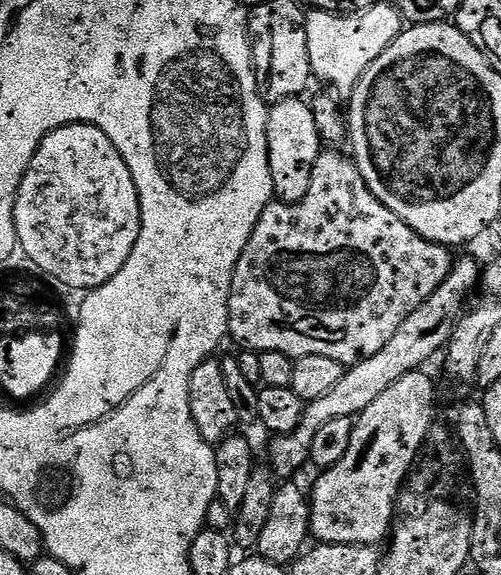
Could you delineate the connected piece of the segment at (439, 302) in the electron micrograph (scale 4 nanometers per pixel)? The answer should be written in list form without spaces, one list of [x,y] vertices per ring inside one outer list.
[[[457,258],[442,285],[438,285],[438,289],[434,289],[434,293],[430,293],[430,297],[426,297],[426,301],[422,301],[414,313],[404,318],[402,325],[398,325],[398,333],[394,333],[394,337],[390,337],[390,341],[382,345],[378,353],[374,353],[374,357],[366,357],[359,363],[351,364],[345,370],[342,381],[338,381],[324,397],[318,397],[305,406],[304,420],[298,429],[289,435],[277,435],[272,439],[273,443],[268,447],[268,455],[272,458],[271,470],[277,476],[292,477],[296,470],[311,460],[314,436],[318,429],[322,429],[322,425],[326,425],[326,421],[334,421],[334,417],[352,419],[360,415],[367,407],[374,405],[374,401],[378,401],[378,397],[382,397],[382,393],[386,393],[386,389],[390,389],[398,377],[406,377],[406,373],[421,370],[425,366],[423,363],[430,362],[436,354],[439,356],[447,348],[452,328],[462,314],[464,297],[475,283],[477,286],[481,275],[481,264],[476,264],[472,259]]]

